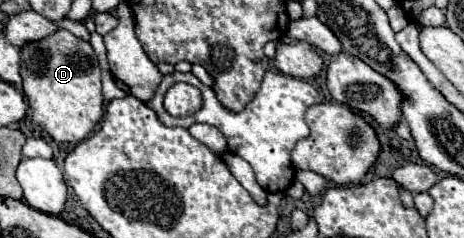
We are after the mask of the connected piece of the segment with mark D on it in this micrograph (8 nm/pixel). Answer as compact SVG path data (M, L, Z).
M57 29L45 39L31 41L21 49L21 77L23 77L23 93L31 107L31 119L55 141L77 143L89 137L97 129L103 117L103 93L101 93L101 69L91 43L75 37L65 29Z

